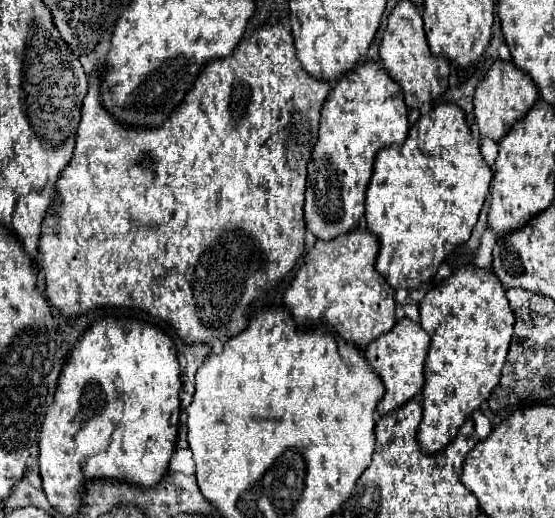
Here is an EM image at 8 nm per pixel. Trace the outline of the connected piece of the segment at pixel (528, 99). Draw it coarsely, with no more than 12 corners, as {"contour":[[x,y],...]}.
{"contour":[[494,62],[474,94],[480,138],[500,142],[536,104],[512,62]]}

